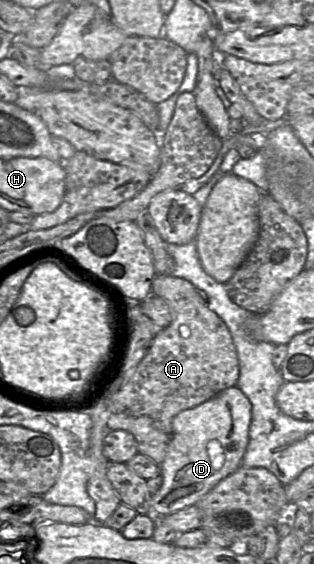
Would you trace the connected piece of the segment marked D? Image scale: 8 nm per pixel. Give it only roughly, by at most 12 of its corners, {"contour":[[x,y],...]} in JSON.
{"contour":[[237,386],[181,411],[152,514],[196,503],[240,466],[252,404]]}

